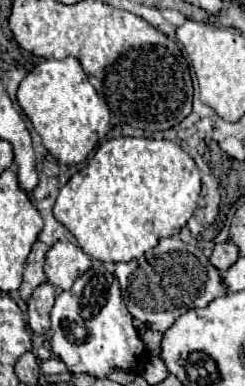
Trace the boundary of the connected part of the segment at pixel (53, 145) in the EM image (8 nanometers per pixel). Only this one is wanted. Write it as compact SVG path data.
M73 56L63 60L43 60L35 66L19 84L17 102L31 120L35 132L41 136L47 152L61 164L83 162L113 128L107 104L99 98L81 68L81 62Z

